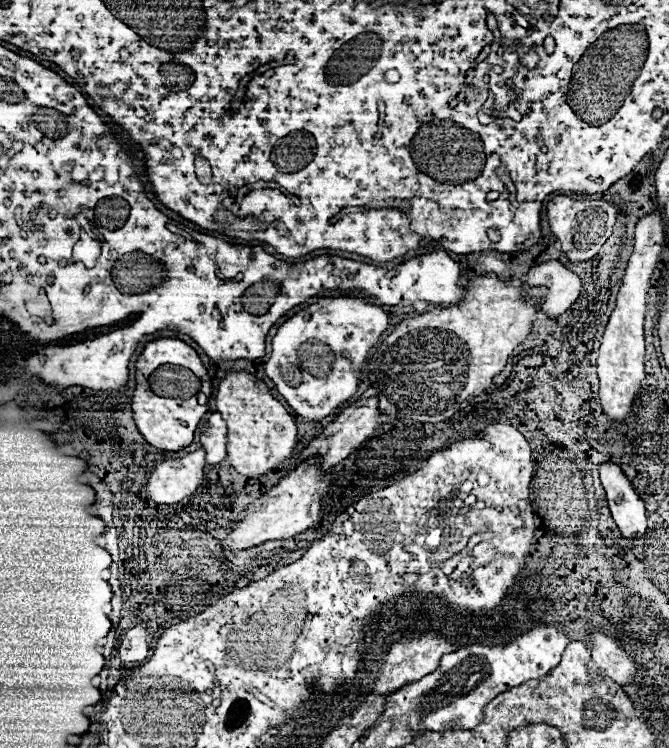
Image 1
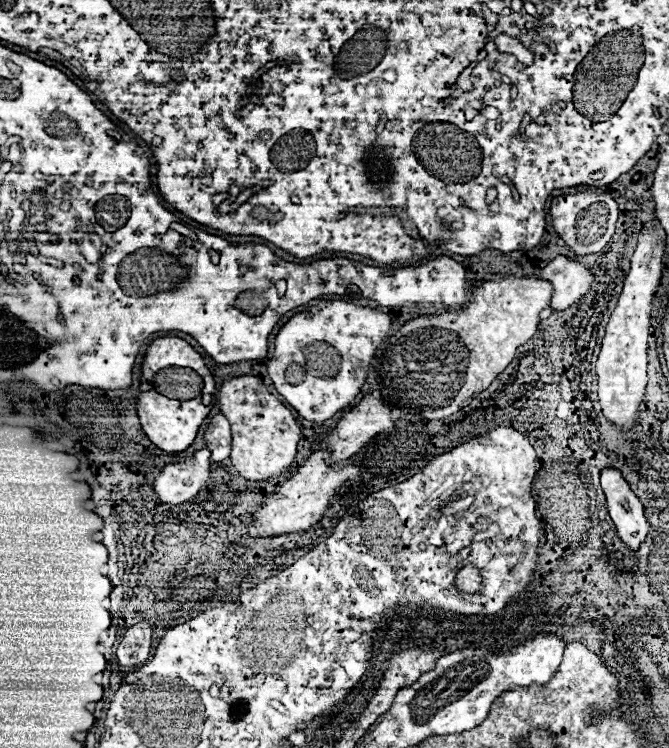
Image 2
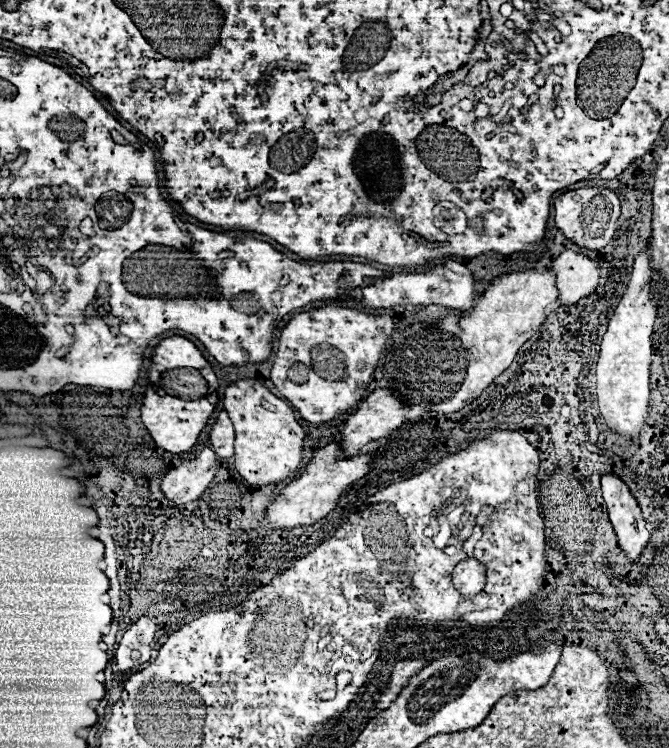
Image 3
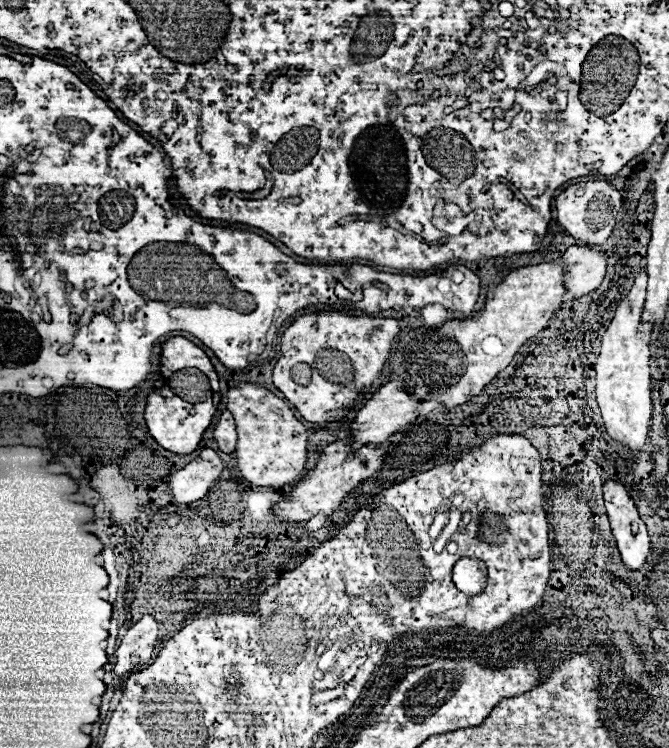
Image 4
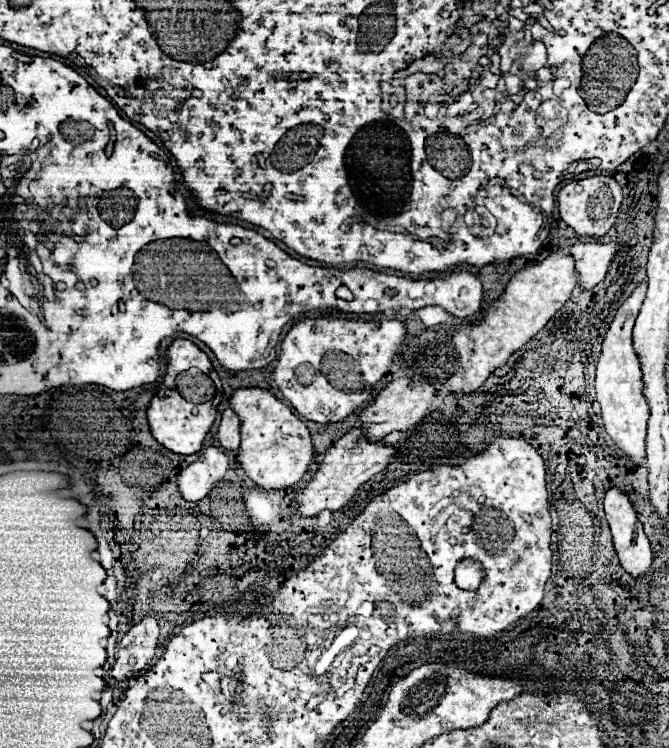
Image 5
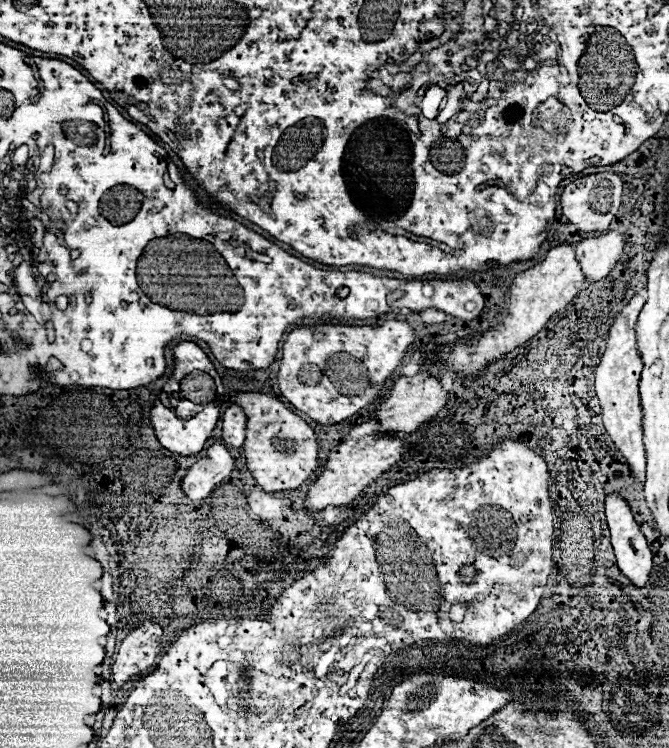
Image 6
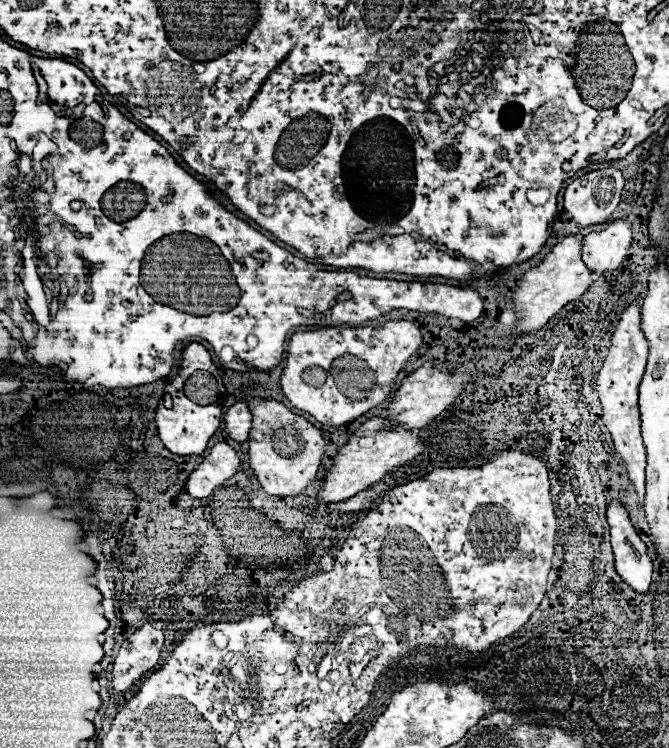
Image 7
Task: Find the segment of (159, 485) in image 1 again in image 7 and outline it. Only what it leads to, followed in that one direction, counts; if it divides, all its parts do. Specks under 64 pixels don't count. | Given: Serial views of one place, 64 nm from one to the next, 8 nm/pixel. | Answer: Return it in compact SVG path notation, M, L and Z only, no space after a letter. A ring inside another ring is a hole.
M218 442L202 464L190 474L186 492L192 498L208 498L216 488L220 488L226 480L230 480L240 468L238 452L226 444Z

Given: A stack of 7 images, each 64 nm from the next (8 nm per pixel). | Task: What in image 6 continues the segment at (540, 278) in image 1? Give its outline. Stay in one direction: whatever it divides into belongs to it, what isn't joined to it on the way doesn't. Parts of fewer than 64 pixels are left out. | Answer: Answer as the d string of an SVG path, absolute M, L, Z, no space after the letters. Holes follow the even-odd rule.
M608 230L606 234L586 238L576 244L576 258L588 278L588 282L598 282L618 264L624 254L626 234L618 230Z

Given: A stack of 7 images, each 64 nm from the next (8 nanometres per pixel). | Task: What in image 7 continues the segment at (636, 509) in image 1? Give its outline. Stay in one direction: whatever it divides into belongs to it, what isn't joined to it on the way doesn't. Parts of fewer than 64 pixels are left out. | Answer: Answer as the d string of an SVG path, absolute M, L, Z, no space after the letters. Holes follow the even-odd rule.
M612 502L606 516L612 532L616 572L634 592L646 594L652 582L652 562L646 554L646 544L636 534L628 512L620 502Z

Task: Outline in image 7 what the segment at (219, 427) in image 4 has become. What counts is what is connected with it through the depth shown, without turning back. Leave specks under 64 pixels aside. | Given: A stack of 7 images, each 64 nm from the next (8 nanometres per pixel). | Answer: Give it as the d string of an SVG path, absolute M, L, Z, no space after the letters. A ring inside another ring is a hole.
M236 402L226 414L226 432L232 440L244 442L252 428L252 412L246 402Z

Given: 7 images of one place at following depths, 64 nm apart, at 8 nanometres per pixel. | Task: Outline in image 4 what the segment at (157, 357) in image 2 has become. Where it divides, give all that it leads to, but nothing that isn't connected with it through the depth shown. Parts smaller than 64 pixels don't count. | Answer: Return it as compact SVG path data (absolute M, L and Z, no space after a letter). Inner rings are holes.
M176 336L170 338L162 346L162 356L160 356L160 374L164 380L168 380L170 374L182 370L182 368L196 367L209 378L213 392L219 392L219 377L214 370L210 358L190 340Z

